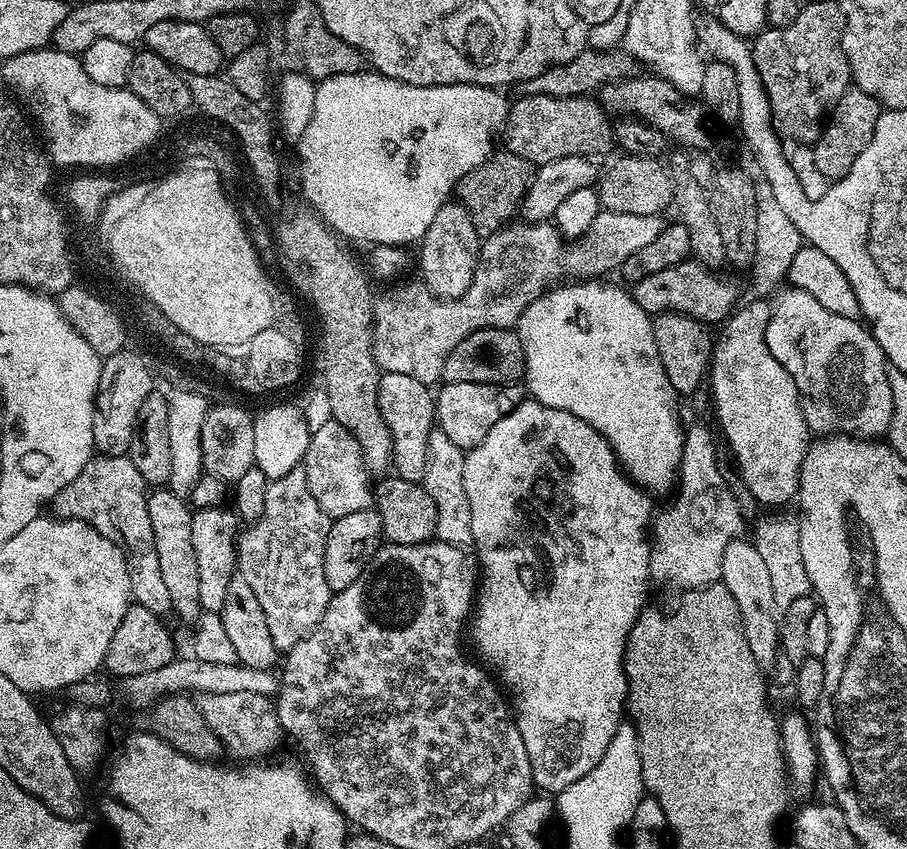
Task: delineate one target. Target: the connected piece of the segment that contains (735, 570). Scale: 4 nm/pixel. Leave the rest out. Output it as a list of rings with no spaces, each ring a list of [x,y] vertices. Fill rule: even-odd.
[[[747,538],[733,539],[722,555],[719,583],[730,590],[734,602],[738,602],[738,614],[742,614],[742,630],[746,634],[746,642],[750,642],[750,652],[760,664],[761,669],[768,670],[778,659],[780,630],[778,625],[778,609],[774,602],[774,590],[770,587],[770,574],[766,570],[766,562],[762,554],[758,554],[755,543]]]

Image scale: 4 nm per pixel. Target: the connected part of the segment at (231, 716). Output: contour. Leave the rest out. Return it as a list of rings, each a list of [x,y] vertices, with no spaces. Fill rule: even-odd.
[[[209,692],[199,693],[198,707],[206,726],[214,730],[214,734],[220,740],[225,749],[228,748],[236,756],[241,756],[244,762],[256,762],[267,752],[272,752],[280,744],[280,739],[285,739],[286,733],[280,727],[275,703],[269,697],[262,694],[250,694],[249,692],[239,692],[238,694],[210,694]]]

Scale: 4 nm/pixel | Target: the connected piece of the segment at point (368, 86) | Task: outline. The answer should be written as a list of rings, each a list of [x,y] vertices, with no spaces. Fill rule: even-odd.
[[[365,70],[354,74],[338,74],[334,78],[326,78],[316,84],[314,110],[308,119],[308,125],[299,133],[300,140],[300,188],[306,199],[312,203],[311,211],[319,216],[337,236],[345,241],[357,240],[360,244],[395,244],[397,246],[415,245],[424,239],[426,230],[430,230],[430,222],[434,222],[434,214],[449,203],[451,194],[459,185],[460,179],[470,174],[482,162],[486,162],[494,151],[492,135],[498,132],[498,112],[496,116],[496,96],[491,87],[483,84],[443,84],[437,88],[419,88],[413,84],[404,84],[389,76],[383,76],[375,70]]]

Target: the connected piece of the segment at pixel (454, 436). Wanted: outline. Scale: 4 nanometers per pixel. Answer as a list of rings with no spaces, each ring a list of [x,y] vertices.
[[[454,382],[441,383],[440,393],[434,396],[434,420],[438,431],[446,434],[454,446],[465,450],[473,448],[490,434],[494,427],[506,414],[510,414],[525,399],[526,392],[519,383],[487,384],[486,382]]]

